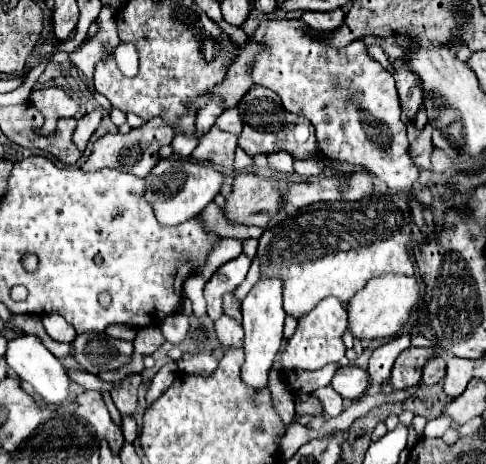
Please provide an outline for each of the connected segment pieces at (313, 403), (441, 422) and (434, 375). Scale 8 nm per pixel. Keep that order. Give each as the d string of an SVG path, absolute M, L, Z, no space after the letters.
M296 395L296 415L320 415L322 405L312 395Z
M440 415L438 419L426 423L424 437L442 437L448 429L452 429L452 419L448 415Z
M440 355L430 357L428 363L426 363L424 369L422 369L422 381L424 381L426 385L434 385L434 383L442 381L444 373L446 373L446 361L444 361Z

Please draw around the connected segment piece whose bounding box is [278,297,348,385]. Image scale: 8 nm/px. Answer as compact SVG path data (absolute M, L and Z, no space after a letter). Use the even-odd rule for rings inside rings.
M334 297L322 299L310 313L302 315L294 337L290 337L286 341L286 347L280 353L280 369L278 369L280 381L288 385L288 373L292 373L292 371L298 371L298 369L316 371L316 369L322 369L326 363L338 363L346 353L346 347L342 341L346 325L348 325L346 309Z

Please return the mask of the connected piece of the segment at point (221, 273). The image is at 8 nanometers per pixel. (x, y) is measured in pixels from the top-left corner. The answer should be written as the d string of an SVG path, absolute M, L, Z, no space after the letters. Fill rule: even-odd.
M242 253L238 259L232 259L224 267L220 267L212 279L204 287L204 299L208 303L208 317L212 321L220 319L224 315L222 309L222 297L230 291L234 291L244 279L250 269L250 259Z

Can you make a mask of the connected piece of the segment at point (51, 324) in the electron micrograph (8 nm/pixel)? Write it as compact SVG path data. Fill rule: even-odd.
M44 315L42 317L44 329L46 333L54 339L54 341L62 343L70 343L76 337L74 327L66 323L66 319L62 319L62 315Z

